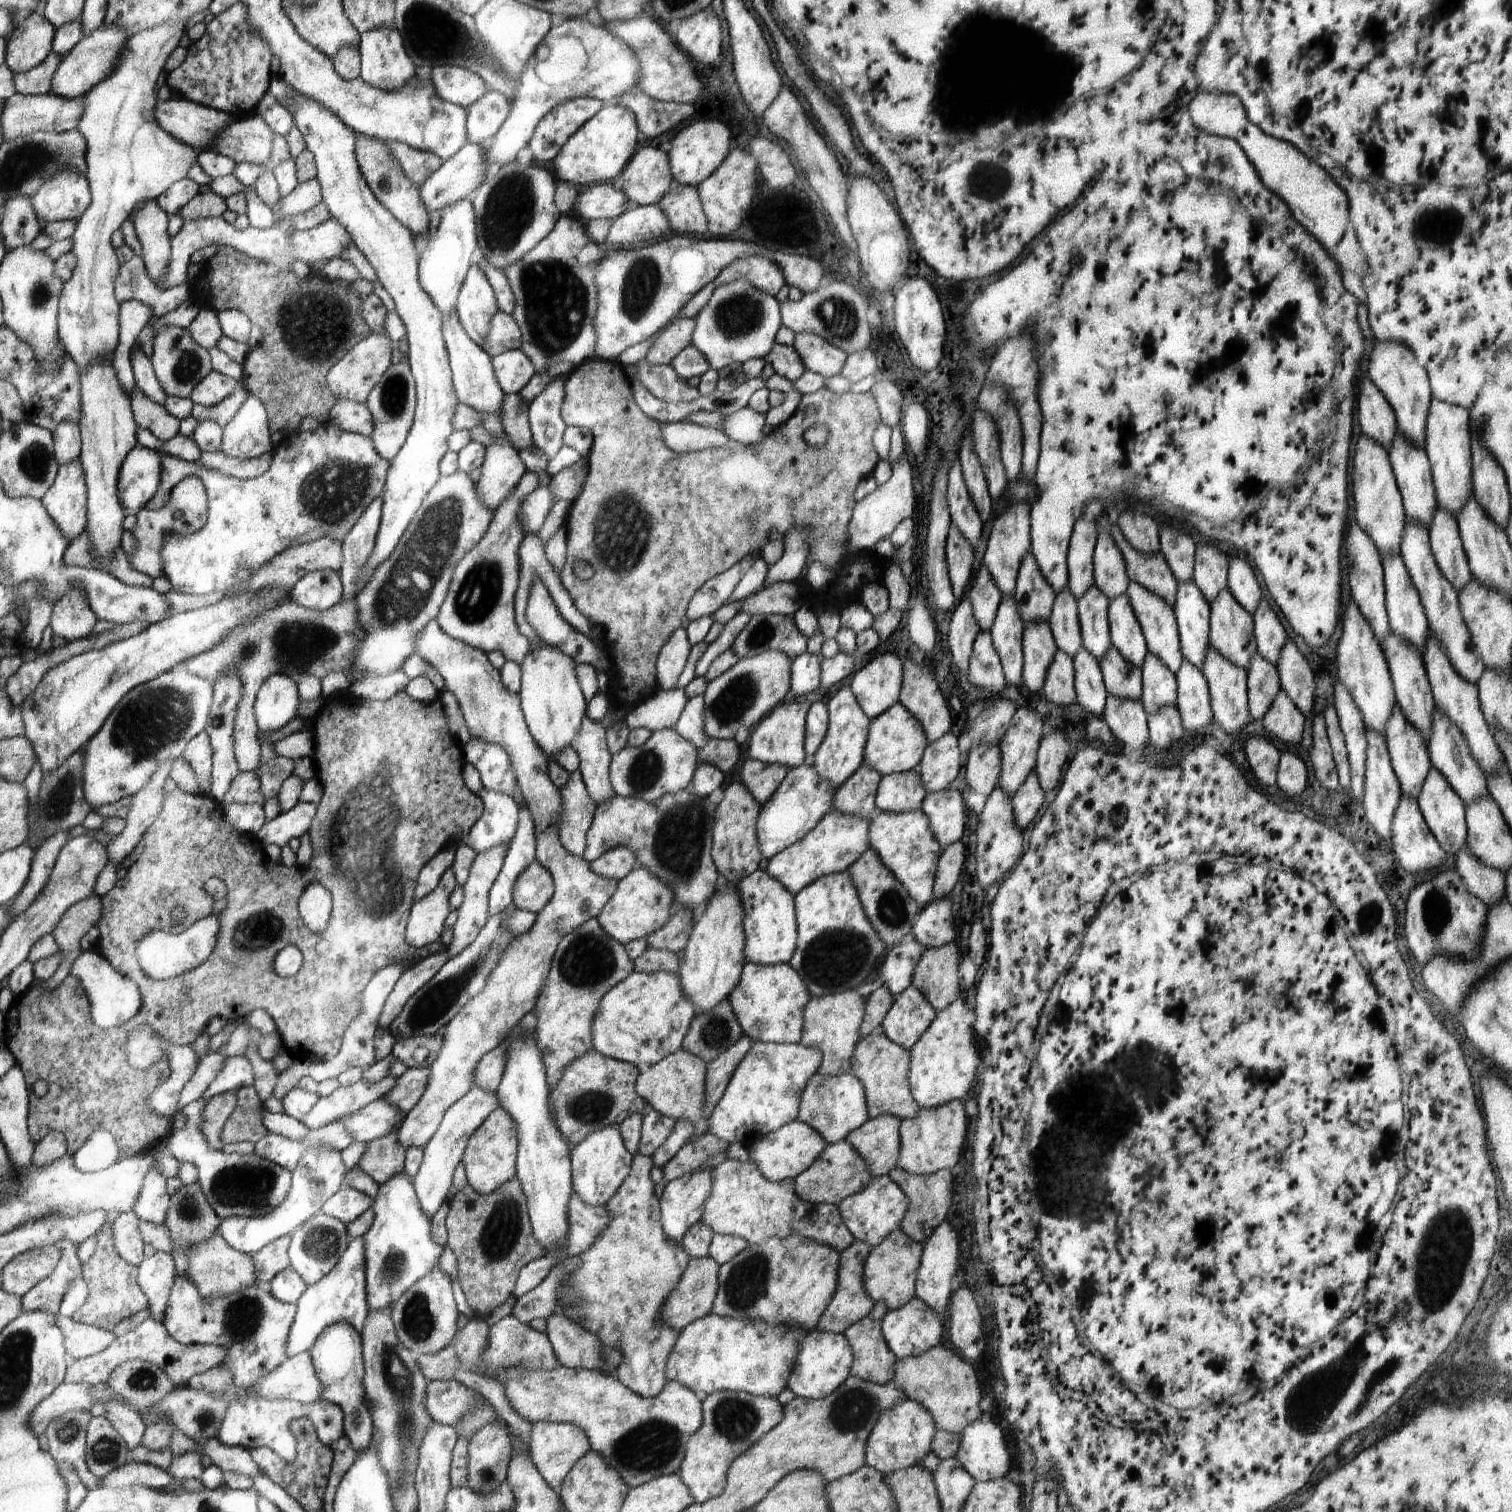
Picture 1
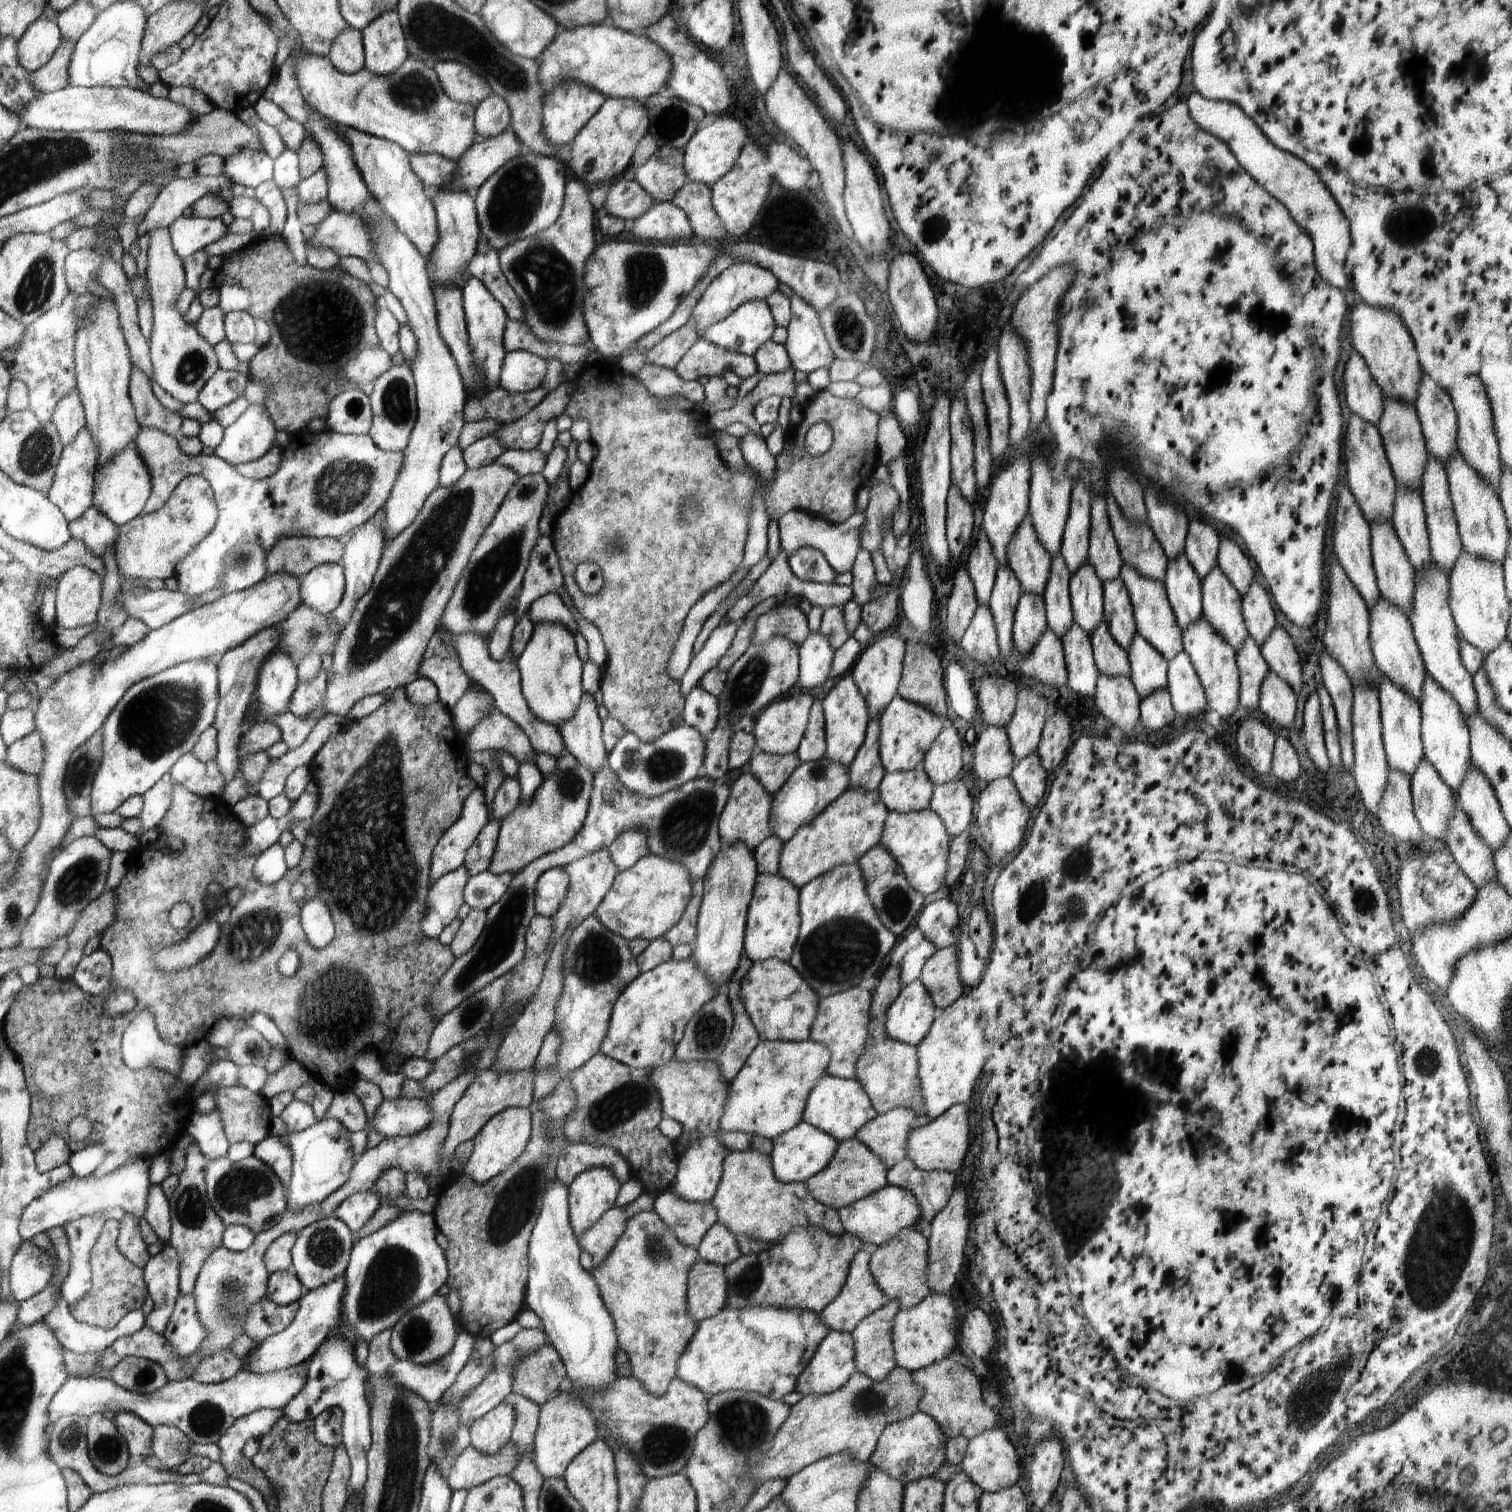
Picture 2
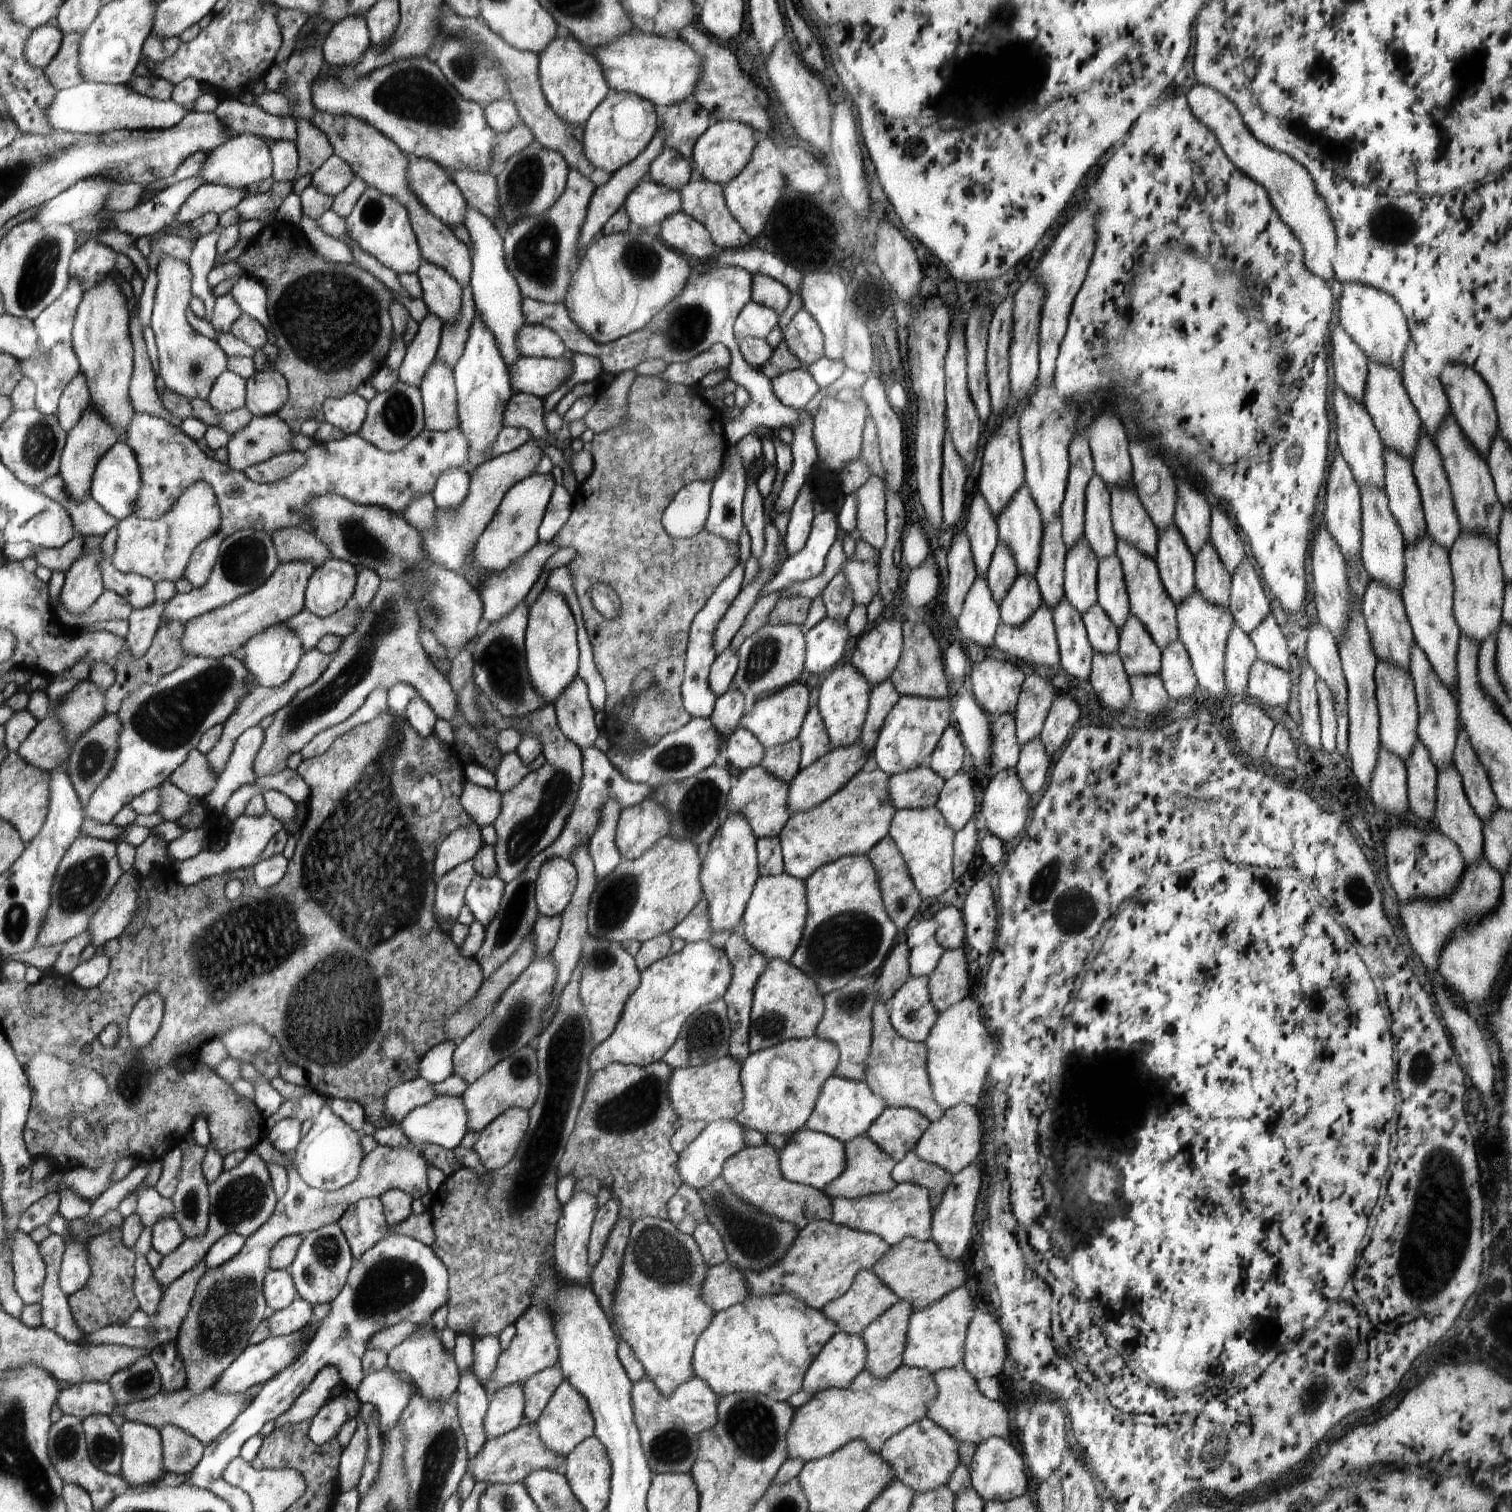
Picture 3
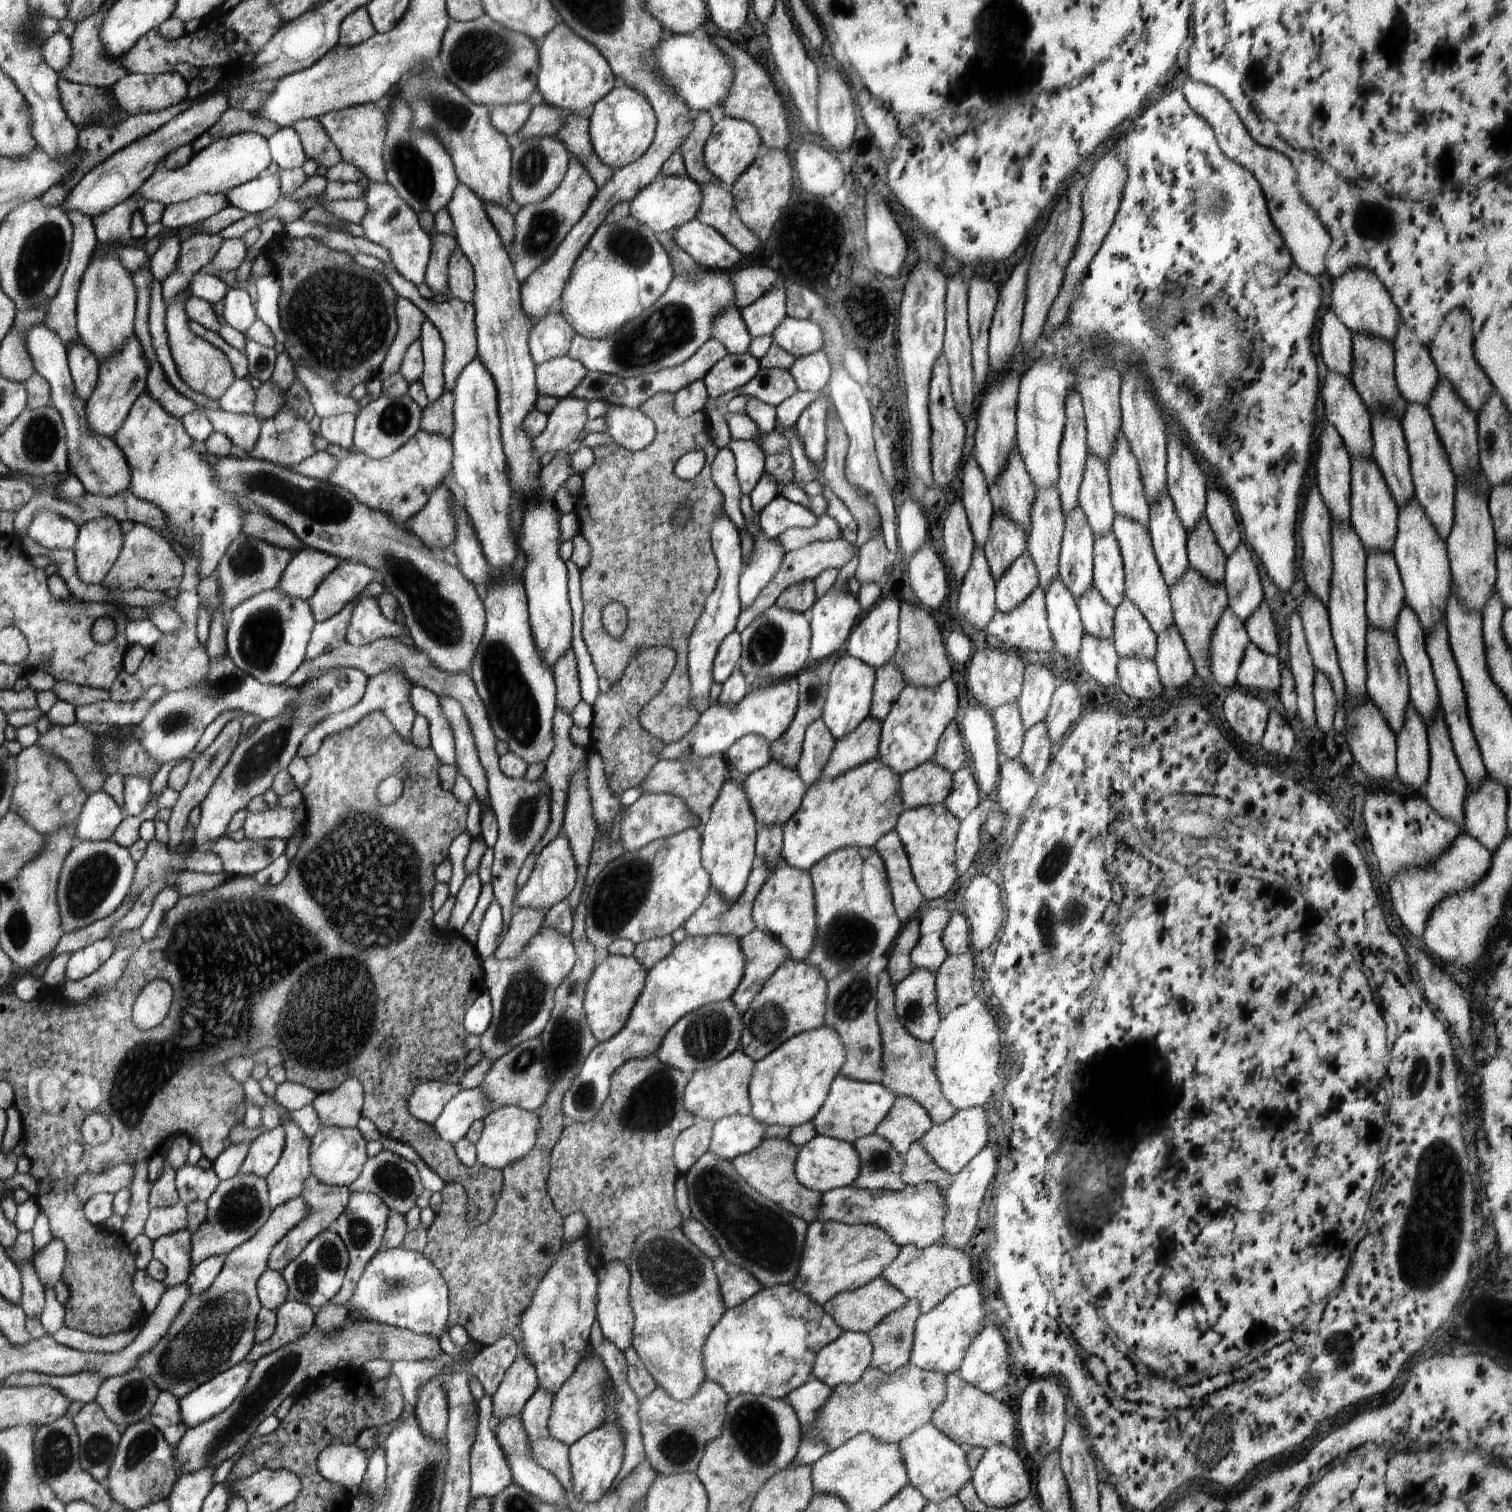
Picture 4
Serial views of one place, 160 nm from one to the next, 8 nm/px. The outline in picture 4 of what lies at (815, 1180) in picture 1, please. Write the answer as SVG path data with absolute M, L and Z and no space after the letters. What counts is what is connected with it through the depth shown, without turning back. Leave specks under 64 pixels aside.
M876 1132L852 1143L862 1158L862 1173L854 1185L868 1190L899 1191L905 1188L902 1179L904 1156Z

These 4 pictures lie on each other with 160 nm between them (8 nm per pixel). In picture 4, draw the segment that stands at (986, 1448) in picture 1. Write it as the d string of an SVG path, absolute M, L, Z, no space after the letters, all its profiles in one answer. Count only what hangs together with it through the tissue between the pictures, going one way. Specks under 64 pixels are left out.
M994 1445L985 1451L981 1461L973 1471L971 1481L978 1498L987 1507L1006 1508L1014 1506L1030 1495L1030 1490L1032 1490L1030 1475L1015 1448L1010 1449L1001 1445Z

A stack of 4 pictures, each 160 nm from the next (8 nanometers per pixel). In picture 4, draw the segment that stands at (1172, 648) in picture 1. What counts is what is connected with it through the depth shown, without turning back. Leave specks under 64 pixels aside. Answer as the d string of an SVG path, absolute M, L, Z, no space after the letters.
M1115 515L1112 531L1118 541L1125 572L1125 596L1128 597L1144 615L1150 628L1160 634L1173 623L1169 586L1162 578L1151 538L1148 531L1127 516Z

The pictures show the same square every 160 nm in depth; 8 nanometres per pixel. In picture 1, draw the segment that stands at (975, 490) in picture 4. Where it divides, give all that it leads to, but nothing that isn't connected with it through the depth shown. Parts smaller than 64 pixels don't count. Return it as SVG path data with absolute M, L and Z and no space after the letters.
M983 562L980 563L975 572L975 577L970 583L967 594L970 597L973 615L979 628L990 630L1003 596L992 578L991 572Z

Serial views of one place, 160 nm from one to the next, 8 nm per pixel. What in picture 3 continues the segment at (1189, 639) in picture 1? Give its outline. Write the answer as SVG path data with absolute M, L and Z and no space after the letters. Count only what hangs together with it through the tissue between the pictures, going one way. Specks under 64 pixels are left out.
M1172 523L1166 530L1157 531L1157 535L1159 539L1155 561L1159 568L1160 578L1170 598L1176 605L1179 605L1186 596L1193 593L1193 590L1196 589L1194 554L1188 548L1175 523Z

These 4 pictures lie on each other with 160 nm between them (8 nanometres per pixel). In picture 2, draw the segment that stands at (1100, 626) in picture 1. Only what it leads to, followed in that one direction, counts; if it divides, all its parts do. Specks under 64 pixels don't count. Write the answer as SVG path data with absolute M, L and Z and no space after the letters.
M1086 562L1071 575L1069 587L1074 623L1092 634L1103 620L1103 582Z

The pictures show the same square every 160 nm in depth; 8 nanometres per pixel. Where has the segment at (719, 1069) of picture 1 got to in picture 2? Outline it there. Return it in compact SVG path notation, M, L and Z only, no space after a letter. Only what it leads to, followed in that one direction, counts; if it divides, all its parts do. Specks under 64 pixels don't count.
M741 954L741 965L738 965L736 973L728 982L728 997L733 1007L732 1036L726 1045L724 1052L717 1058L719 1069L722 1070L723 1079L731 1083L733 1078L744 1068L750 1053L757 1048L760 1035L752 1022L746 1006L741 999L741 983L743 977L754 966L754 960L745 954Z

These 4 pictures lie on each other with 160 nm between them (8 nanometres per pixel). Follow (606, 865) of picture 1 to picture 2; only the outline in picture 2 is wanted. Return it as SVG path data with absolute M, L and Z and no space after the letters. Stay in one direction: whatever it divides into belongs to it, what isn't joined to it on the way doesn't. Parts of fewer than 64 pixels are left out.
M628 829L608 848L619 872L632 868L649 853L649 838L644 829Z

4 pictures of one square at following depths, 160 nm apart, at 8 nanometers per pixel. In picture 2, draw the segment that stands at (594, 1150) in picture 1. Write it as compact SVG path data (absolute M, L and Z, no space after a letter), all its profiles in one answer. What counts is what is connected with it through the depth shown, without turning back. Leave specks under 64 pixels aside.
M590 1169L581 1172L568 1187L569 1221L574 1238L580 1240L615 1205L620 1183L608 1169Z

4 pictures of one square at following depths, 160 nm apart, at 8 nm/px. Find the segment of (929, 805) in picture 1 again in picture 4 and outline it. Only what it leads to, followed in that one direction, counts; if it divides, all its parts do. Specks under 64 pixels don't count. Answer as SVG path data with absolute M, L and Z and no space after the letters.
M965 766L953 773L953 788L944 806L958 818L966 818L980 802L980 790L970 767Z

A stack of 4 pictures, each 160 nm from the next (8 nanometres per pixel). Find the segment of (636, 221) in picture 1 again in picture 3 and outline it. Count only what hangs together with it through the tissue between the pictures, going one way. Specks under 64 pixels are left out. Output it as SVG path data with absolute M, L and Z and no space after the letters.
M684 210L662 222L659 237L700 263L708 261L716 248L708 229Z

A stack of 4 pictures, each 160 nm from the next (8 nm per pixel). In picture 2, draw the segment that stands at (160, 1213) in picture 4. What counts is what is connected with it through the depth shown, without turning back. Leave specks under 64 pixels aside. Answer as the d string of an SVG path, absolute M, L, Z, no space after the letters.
M134 1157L122 1163L113 1172L98 1180L90 1177L73 1178L62 1186L54 1186L26 1209L21 1222L21 1233L26 1241L33 1241L35 1236L46 1233L52 1227L62 1227L71 1218L91 1212L108 1212L122 1209L139 1219L145 1213L148 1193L152 1183L149 1179L150 1158Z

